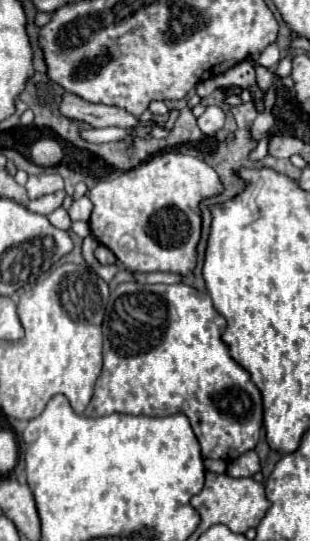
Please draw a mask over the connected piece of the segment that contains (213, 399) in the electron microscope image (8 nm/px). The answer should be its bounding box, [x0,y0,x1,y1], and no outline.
[84,283,262,461]

